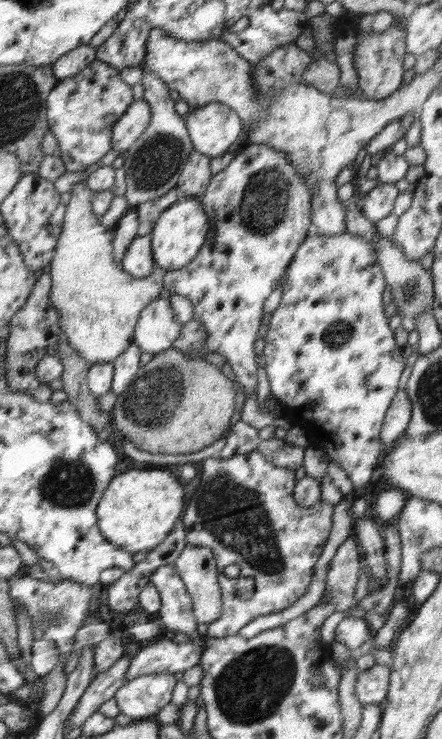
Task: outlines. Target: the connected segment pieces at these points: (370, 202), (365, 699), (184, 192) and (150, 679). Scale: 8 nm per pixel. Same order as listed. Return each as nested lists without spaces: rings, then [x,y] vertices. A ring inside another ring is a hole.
[[[380,183],[365,194],[360,206],[363,215],[376,223],[391,214],[394,201],[401,192],[394,183]]]
[[[376,663],[368,671],[359,671],[355,684],[357,699],[363,705],[381,704],[389,691],[389,667]]]
[[[193,150],[182,168],[175,189],[178,198],[200,194],[209,185],[213,174],[210,170],[211,158]]]
[[[174,673],[144,675],[125,682],[114,695],[120,713],[133,719],[152,717],[171,701],[179,676]]]

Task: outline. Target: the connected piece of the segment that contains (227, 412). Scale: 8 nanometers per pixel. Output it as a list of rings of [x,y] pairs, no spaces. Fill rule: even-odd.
[[[170,348],[153,355],[145,366],[140,366],[134,381],[127,390],[118,395],[114,404],[112,422],[122,435],[138,450],[154,454],[186,454],[198,452],[216,440],[231,427],[231,418],[236,410],[236,387],[226,378],[221,368],[204,359]]]

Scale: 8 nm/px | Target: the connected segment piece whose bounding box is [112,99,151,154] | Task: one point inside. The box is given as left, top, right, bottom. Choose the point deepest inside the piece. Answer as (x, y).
(133, 122)

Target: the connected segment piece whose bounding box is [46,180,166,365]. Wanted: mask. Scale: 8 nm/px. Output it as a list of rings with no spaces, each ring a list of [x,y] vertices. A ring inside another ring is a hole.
[[[86,180],[79,182],[72,190],[65,208],[62,230],[57,237],[53,260],[47,266],[51,278],[50,304],[57,312],[57,321],[61,334],[66,336],[72,349],[78,351],[88,363],[113,362],[133,343],[136,323],[142,310],[163,290],[165,270],[156,267],[152,273],[142,278],[128,274],[114,260],[112,235],[108,227],[100,223],[100,218],[93,213],[94,192],[86,186]]]

